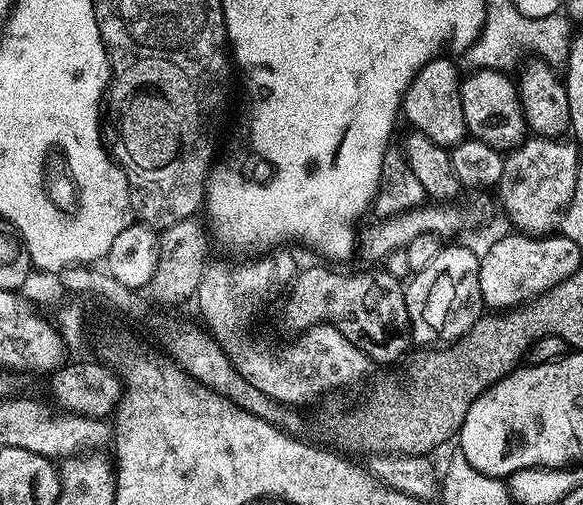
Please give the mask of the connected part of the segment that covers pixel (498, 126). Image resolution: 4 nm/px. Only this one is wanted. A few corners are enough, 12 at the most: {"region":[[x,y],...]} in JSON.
{"region":[[504,70],[461,79],[466,131],[502,152],[527,137]]}

